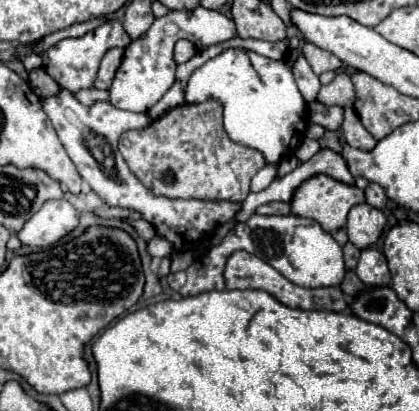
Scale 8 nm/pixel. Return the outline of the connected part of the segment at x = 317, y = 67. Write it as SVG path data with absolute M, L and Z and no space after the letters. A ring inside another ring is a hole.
M304 43L302 53L308 59L308 63L316 75L320 75L324 71L338 71L344 65L342 61L334 61L334 55L330 51L324 51L312 43Z

